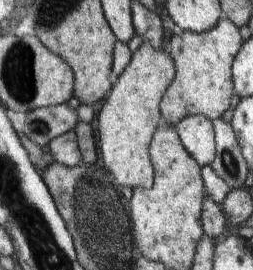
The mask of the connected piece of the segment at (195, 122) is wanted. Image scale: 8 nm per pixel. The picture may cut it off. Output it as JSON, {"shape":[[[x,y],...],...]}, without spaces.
{"shape":[[[184,117],[174,127],[186,153],[200,165],[210,167],[216,157],[216,141],[212,121],[206,117]]]}

